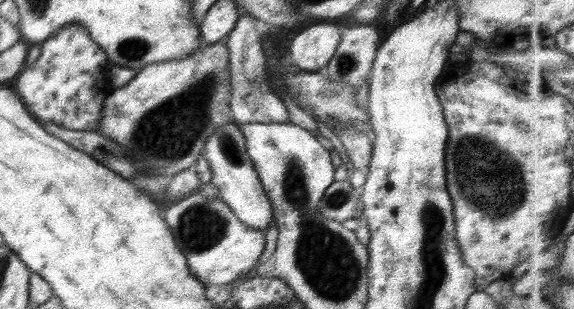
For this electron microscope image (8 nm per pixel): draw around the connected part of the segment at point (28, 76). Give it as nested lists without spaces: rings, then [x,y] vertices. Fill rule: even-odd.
[[[80,23],[65,24],[41,44],[39,57],[16,79],[16,91],[24,105],[40,122],[50,121],[76,131],[96,131],[104,99],[114,89],[107,79],[111,63],[106,53]]]

